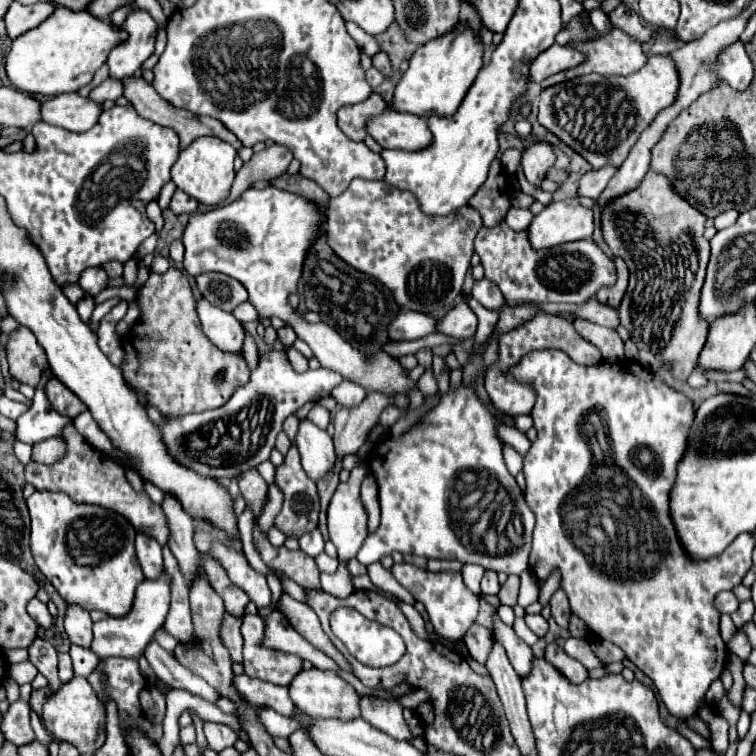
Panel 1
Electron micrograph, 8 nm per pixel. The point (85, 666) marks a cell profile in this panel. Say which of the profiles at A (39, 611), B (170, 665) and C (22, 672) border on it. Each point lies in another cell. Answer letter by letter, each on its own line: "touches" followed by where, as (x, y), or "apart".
A: apart
B: apart
C: apart

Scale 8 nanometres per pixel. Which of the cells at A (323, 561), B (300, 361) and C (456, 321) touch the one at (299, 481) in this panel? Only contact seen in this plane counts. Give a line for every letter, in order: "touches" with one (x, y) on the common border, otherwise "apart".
A: apart
B: apart
C: apart

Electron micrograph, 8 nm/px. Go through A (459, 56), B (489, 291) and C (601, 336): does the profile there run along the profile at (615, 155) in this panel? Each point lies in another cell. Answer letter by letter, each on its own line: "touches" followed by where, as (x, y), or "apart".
A: apart
B: apart
C: apart

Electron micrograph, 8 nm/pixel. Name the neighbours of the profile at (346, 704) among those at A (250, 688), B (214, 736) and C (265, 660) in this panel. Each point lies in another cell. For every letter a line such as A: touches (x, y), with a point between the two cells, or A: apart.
A: touches (290, 697)
B: apart
C: touches (294, 676)

